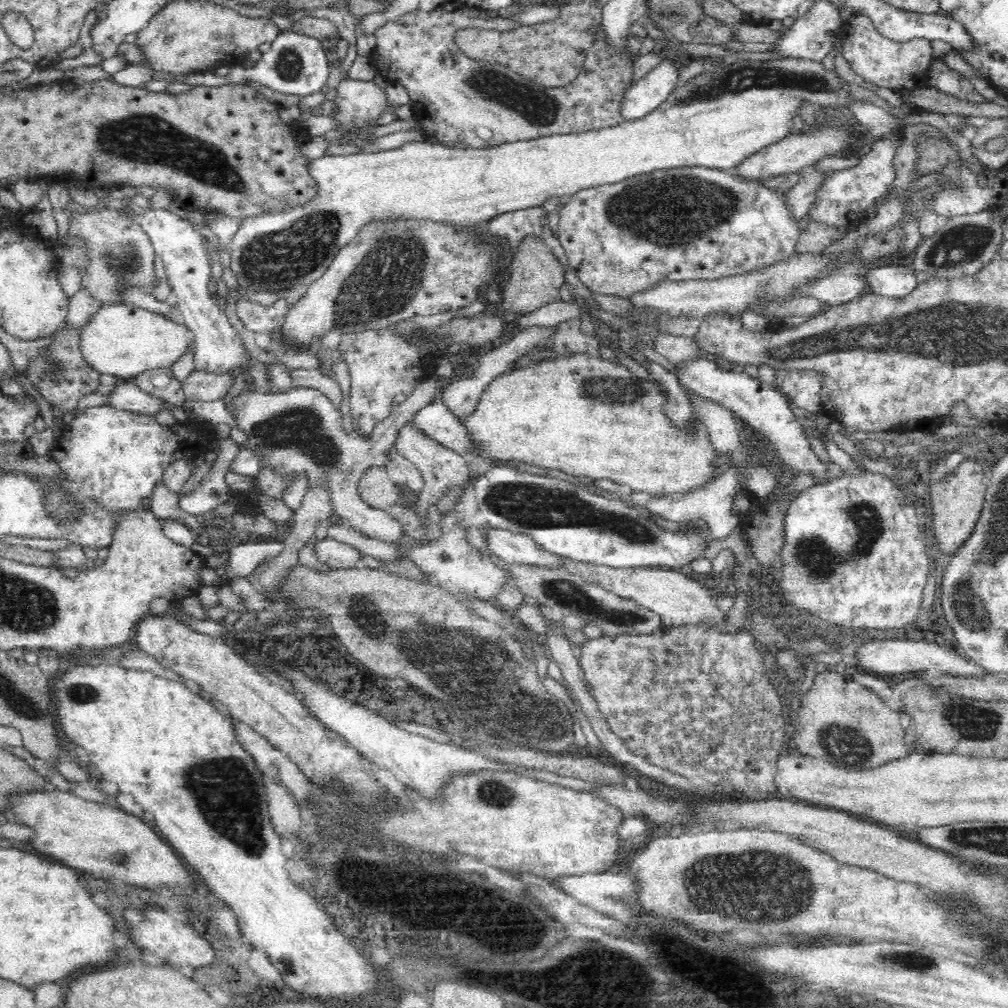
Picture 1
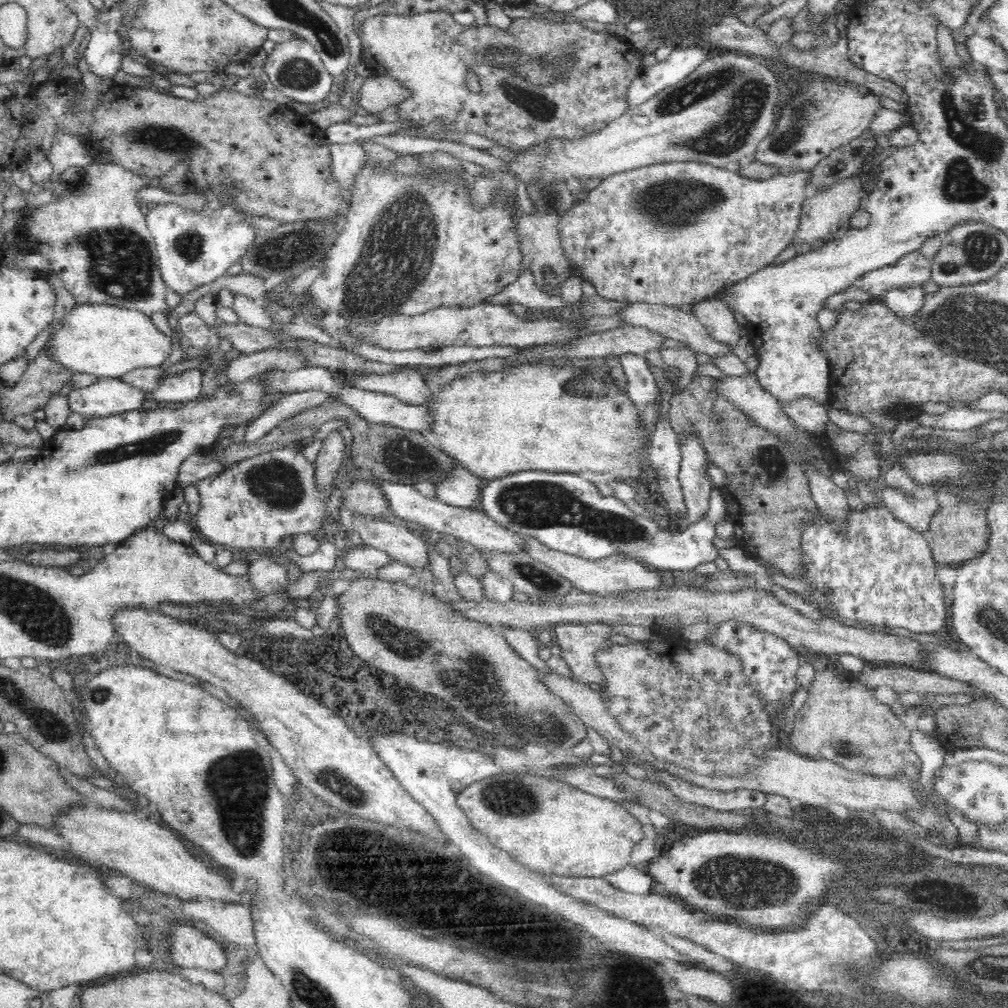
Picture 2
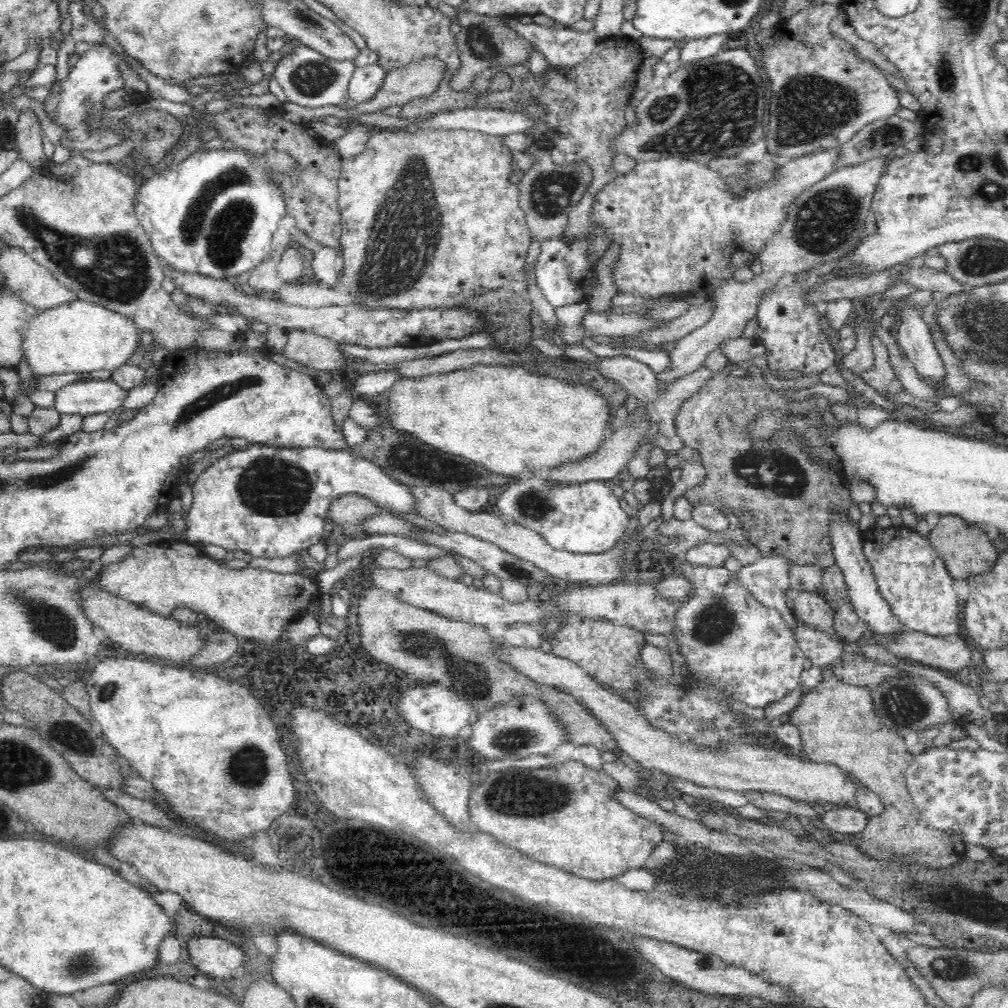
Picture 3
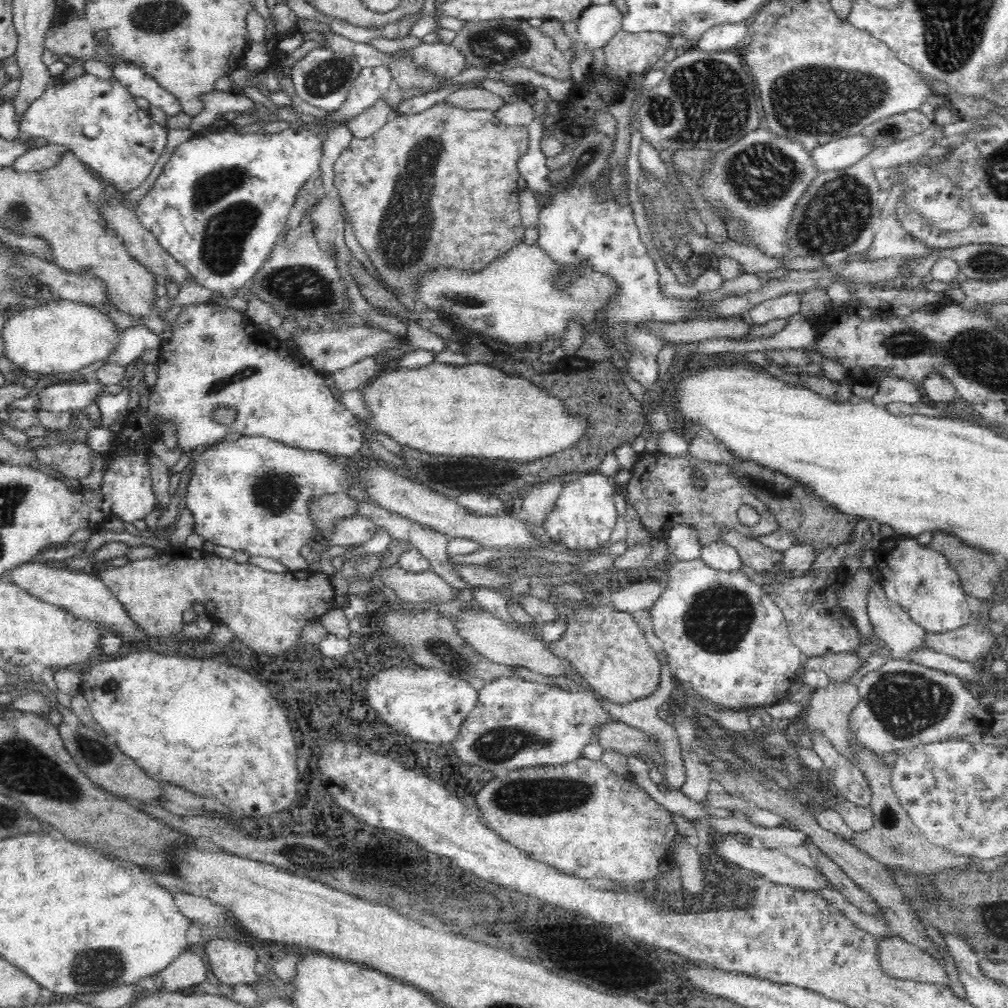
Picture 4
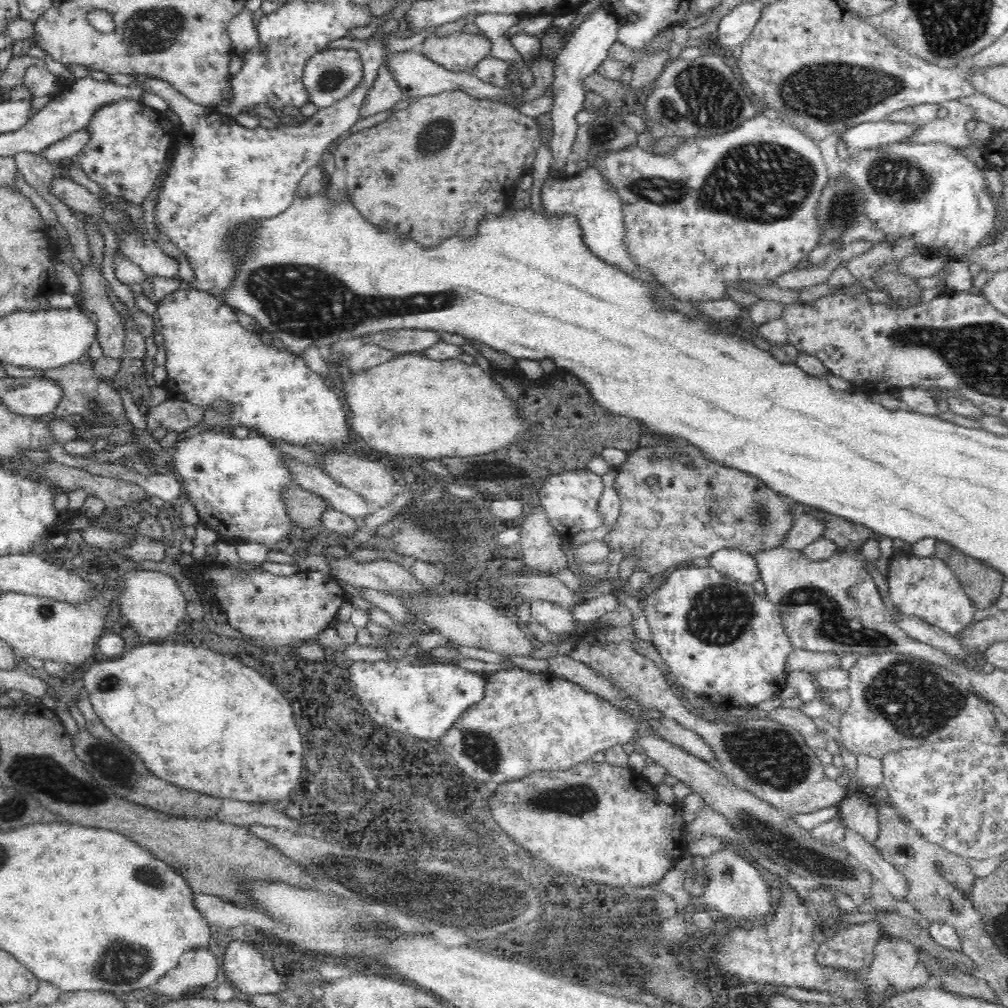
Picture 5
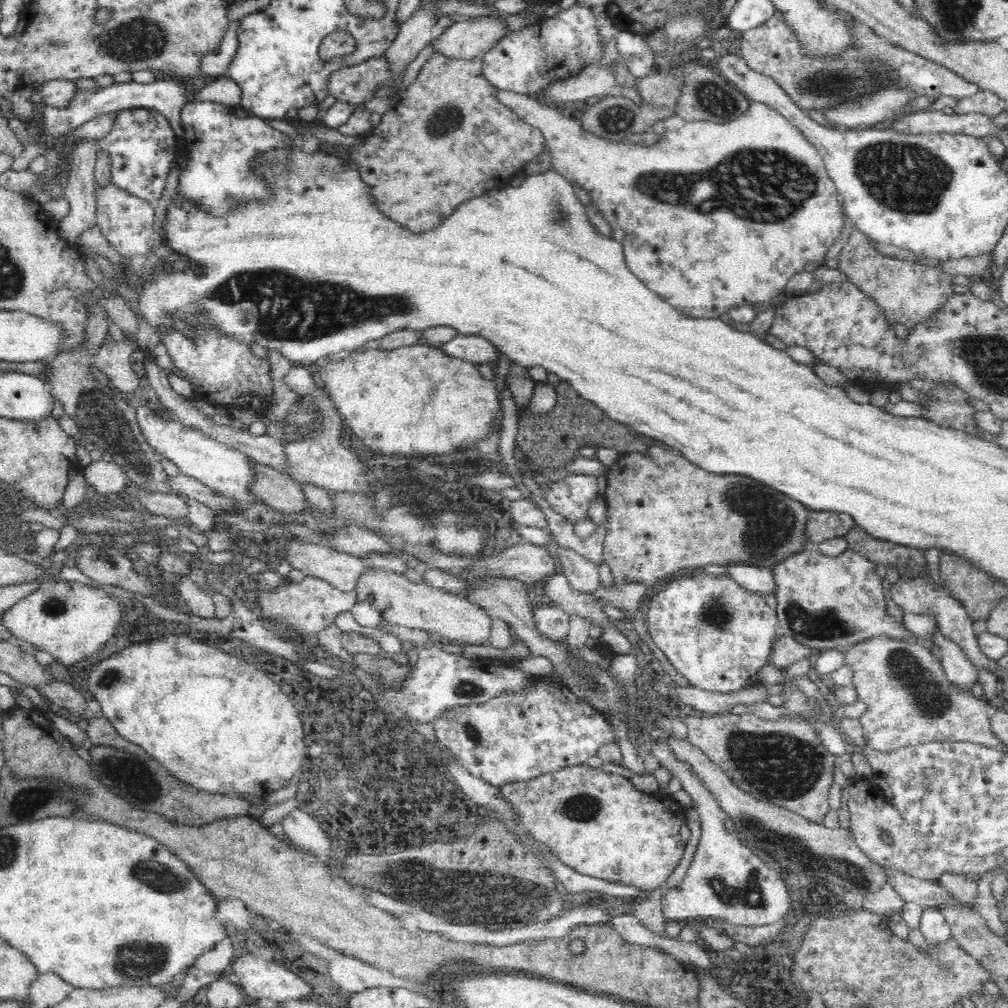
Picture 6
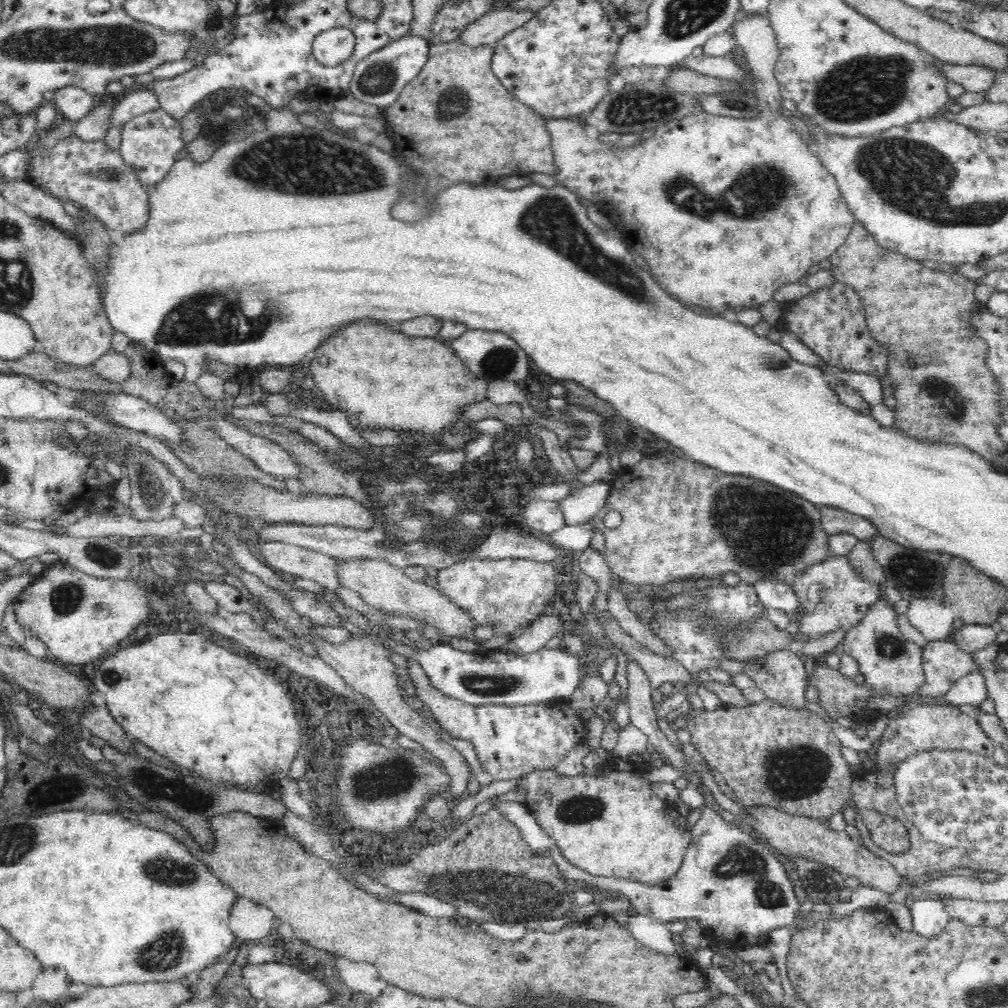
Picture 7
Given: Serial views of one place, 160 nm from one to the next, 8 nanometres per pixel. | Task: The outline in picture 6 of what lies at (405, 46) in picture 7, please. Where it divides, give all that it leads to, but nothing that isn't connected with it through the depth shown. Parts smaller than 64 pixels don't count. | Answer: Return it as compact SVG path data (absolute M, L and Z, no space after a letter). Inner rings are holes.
M382 55L329 73L329 94L338 102L360 105L370 101L378 87L383 87L391 81L391 64L385 55Z

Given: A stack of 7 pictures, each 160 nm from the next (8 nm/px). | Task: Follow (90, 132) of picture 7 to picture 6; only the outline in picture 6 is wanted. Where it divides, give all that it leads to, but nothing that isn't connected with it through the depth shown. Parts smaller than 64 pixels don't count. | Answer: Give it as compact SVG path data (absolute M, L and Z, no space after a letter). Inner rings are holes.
M84 140L78 142L73 152L69 171L68 186L65 188L65 200L70 202L70 212L65 218L58 222L60 230L58 237L66 247L72 247L77 243L76 238L80 237L86 230L97 226L97 192L95 184L95 164L99 150L98 140Z

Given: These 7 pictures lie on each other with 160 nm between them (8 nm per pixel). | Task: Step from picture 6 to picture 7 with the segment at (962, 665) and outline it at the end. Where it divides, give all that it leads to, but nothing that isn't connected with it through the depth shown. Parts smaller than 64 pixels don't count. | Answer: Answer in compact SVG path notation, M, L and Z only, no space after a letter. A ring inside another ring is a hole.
M974 671L956 680L952 689L938 701L958 707L968 704L979 708L988 697L985 679L978 671Z

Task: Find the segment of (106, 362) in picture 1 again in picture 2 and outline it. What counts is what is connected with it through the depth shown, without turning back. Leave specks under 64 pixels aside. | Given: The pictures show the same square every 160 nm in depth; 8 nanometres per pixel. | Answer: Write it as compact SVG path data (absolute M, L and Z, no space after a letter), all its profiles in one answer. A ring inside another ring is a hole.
M77 304L66 317L56 325L50 342L45 345L52 357L74 373L94 374L99 378L121 378L130 370L140 367L160 367L172 352L172 337L160 332L151 318L136 309L112 305Z

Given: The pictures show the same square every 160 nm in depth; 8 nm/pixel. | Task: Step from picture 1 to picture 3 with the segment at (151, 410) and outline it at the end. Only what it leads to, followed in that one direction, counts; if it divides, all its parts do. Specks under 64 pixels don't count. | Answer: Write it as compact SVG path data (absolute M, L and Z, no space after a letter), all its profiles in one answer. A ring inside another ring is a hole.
M90 379L66 384L55 393L54 408L62 414L100 414L121 407L128 391L108 379Z

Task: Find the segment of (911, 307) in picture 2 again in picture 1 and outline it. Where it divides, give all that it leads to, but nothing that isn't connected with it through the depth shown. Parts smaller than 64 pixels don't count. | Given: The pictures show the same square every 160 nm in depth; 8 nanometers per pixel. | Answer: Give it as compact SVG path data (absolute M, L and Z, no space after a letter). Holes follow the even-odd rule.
M905 263L876 266L858 270L868 283L869 290L892 298L902 298L910 294L918 284L912 266Z

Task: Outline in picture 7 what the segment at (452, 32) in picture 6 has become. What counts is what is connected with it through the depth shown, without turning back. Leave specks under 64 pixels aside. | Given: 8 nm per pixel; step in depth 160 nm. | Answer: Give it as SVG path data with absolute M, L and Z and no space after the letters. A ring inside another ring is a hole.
M492 10L468 23L457 40L466 46L494 45L504 35L524 26L535 14L533 10Z

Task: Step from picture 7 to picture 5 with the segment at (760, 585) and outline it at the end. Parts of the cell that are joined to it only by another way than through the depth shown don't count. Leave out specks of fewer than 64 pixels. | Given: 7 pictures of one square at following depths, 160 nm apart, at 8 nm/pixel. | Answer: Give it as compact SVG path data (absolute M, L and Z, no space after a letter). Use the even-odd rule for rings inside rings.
M723 548L709 558L709 566L719 570L723 575L752 585L761 578L760 569L751 554L738 549Z

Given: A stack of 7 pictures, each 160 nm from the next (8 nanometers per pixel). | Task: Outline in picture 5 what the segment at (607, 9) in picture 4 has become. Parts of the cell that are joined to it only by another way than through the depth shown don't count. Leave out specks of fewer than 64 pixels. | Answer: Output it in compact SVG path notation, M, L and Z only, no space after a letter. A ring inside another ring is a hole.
M603 6L595 11L584 15L584 21L577 26L569 38L567 45L559 52L555 60L554 74L555 79L551 84L551 93L553 94L553 107L551 110L551 119L553 122L553 136L550 141L550 151L552 151L552 162L550 164L549 176L552 180L564 178L565 175L553 175L551 168L564 170L566 158L570 156L572 147L576 138L578 123L576 123L576 114L584 110L585 90L582 86L584 77L596 73L596 68L602 64L602 61L608 58L608 51L614 42L618 41L618 33L622 22L616 15Z

